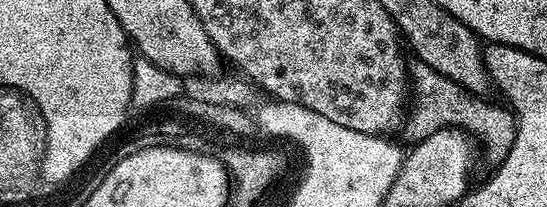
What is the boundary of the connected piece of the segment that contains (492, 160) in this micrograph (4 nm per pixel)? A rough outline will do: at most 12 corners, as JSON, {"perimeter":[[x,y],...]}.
{"perimeter":[[426,63],[410,69],[409,142],[463,129],[489,166],[514,147],[515,112]]}

